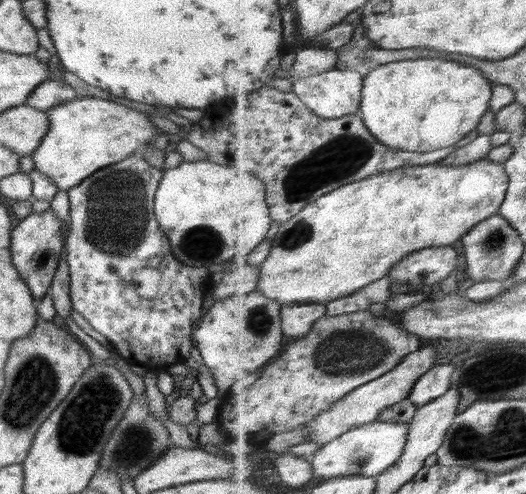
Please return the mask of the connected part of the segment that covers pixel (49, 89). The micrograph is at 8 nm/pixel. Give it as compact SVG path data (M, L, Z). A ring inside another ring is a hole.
M63 78L57 81L47 79L39 83L37 88L33 89L29 97L25 99L25 105L31 106L31 108L35 108L35 110L45 112L49 107L53 107L53 105L77 98L77 96L75 96L75 90L69 88L63 80Z

